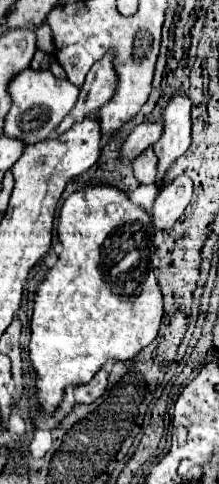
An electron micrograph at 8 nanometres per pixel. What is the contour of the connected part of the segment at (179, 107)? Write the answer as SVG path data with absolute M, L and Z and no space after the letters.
M175 93L163 111L163 135L153 145L153 149L159 157L159 163L157 163L157 185L159 185L159 189L163 187L163 177L167 173L167 169L177 161L177 157L181 157L189 149L189 145L191 145L191 101L183 93Z

